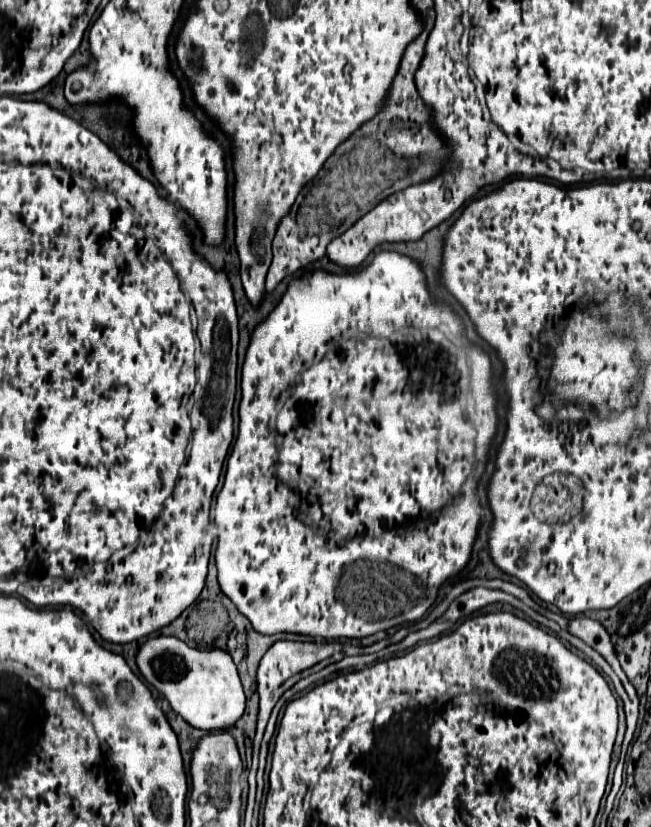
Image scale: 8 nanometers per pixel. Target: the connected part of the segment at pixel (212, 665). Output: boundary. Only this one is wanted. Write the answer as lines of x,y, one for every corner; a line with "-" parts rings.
154,636
140,646
136,664
146,682
164,694
172,710
198,730
222,730
232,726
244,712
246,696
236,672
236,664
226,650
200,650
190,648
176,636

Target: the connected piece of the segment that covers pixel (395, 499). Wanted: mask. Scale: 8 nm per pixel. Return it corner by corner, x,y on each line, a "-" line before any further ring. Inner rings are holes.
378,252
368,266
360,268
354,274
330,274
326,270
310,270
300,278
290,280
288,290
284,292
278,306
266,316
266,320
256,324
242,366
242,390
246,390
248,386
248,390
252,392
248,394
248,402
254,402
254,406
244,406
244,398
240,402
238,438
228,458
224,486
218,492
214,504
214,524
218,530
218,544
214,554
218,568
218,584
220,590
240,610
240,614
244,614
250,620
256,632
264,636
302,634
336,640
364,638
380,630
404,626
420,620
436,602
438,590
444,584
444,580
464,570
470,562
472,548
482,522
482,512
477,496
478,479
468,476
474,472
480,456
486,456
490,449
497,431
498,412
496,388
492,384
492,362
488,354
480,348
478,362
476,358
472,358
472,354
476,352
474,348
472,352
466,350
462,322
454,322
452,312
454,310
448,304
430,298
422,262
398,252
-
294,382
298,384
296,388
306,392
304,396
294,392
-
264,394
268,394
266,398
272,410
264,410
-
286,414
288,420
280,422
280,416
-
300,488
306,488
308,494
300,496

